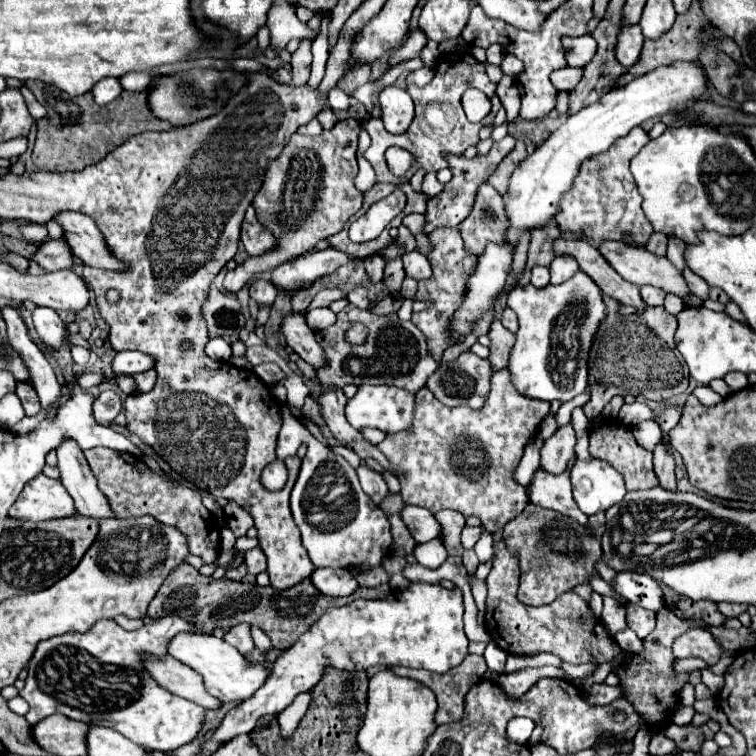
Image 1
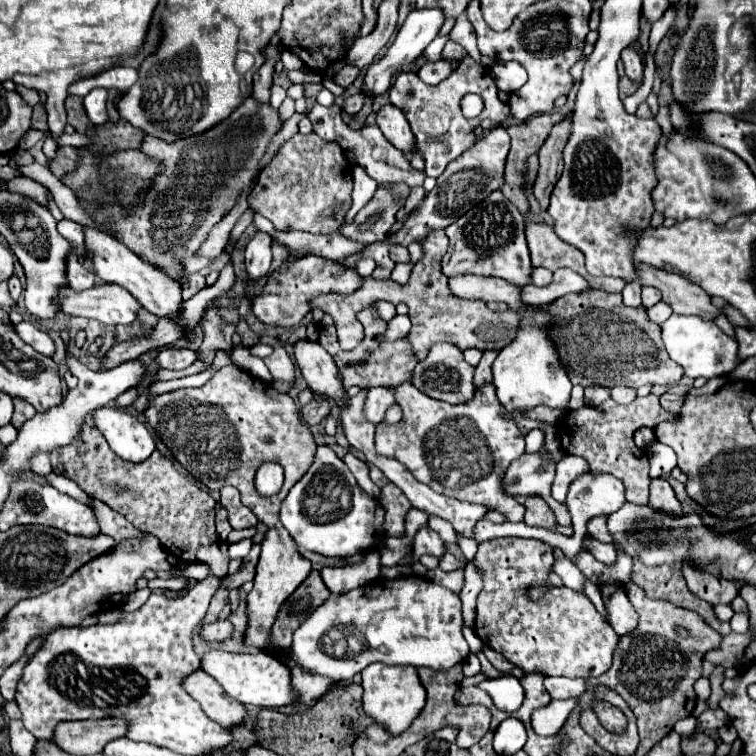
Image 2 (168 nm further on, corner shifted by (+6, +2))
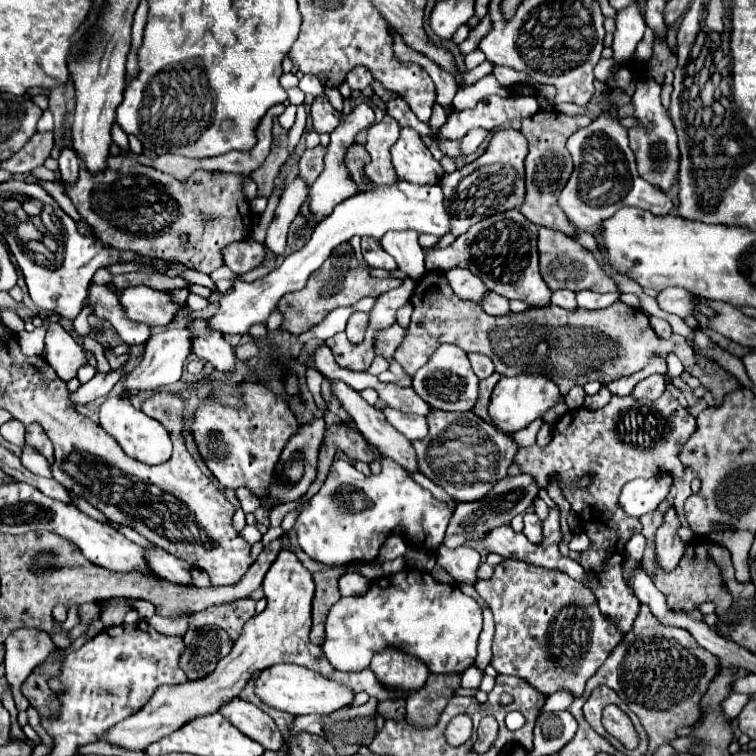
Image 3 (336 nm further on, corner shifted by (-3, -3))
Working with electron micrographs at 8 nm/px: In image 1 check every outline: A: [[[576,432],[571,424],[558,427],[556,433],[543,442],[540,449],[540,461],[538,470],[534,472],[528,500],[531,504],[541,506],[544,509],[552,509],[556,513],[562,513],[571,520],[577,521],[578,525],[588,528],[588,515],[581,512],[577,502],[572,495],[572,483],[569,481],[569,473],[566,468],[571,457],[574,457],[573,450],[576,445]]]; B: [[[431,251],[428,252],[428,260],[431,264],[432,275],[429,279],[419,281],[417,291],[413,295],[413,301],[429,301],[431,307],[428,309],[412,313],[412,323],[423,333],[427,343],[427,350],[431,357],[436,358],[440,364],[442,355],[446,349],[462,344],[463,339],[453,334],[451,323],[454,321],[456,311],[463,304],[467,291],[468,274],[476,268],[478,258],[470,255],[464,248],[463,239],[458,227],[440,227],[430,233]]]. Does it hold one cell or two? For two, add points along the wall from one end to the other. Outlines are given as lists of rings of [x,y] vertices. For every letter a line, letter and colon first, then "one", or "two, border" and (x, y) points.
A: two, border (538, 470), (544, 469), (552, 473), (565, 471)
B: one

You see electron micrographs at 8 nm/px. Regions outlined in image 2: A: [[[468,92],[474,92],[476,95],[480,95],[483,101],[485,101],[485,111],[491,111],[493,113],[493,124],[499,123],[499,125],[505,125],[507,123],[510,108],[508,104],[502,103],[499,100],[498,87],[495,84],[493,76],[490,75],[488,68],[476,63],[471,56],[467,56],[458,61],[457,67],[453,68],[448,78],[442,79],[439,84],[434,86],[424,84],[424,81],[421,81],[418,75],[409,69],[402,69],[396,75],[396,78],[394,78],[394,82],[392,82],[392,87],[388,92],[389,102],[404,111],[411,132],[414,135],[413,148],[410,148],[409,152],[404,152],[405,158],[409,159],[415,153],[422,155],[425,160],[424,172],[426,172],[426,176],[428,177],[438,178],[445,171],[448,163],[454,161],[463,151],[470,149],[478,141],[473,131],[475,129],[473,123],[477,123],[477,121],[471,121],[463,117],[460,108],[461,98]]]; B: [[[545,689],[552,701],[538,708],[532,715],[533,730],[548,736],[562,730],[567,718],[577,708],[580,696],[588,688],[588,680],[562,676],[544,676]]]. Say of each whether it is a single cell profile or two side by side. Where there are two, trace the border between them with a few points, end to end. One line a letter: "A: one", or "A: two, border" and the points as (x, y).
A: one
B: two, border (579, 698), (571, 696), (552, 700)

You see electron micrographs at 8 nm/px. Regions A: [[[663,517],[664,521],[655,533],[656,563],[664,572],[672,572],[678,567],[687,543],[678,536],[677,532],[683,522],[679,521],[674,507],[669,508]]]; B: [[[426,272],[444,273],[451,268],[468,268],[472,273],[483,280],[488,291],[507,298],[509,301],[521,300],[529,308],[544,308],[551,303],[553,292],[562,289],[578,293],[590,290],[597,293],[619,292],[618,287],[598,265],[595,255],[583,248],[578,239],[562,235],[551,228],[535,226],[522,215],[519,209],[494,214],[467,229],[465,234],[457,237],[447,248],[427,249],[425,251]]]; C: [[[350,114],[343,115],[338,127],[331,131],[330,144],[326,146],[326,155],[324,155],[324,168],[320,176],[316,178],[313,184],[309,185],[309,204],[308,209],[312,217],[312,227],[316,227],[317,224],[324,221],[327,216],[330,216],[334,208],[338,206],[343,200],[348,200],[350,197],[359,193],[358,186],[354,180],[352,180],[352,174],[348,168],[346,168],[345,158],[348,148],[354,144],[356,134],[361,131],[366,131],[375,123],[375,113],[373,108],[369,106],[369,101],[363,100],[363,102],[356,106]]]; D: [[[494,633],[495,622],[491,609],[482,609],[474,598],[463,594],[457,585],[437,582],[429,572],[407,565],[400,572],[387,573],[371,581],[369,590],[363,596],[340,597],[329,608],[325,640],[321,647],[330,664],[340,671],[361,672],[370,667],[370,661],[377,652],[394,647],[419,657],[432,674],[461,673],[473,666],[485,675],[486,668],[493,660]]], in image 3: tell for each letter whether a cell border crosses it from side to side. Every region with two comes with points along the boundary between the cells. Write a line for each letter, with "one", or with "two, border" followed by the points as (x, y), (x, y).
A: one
B: two, border (539, 227), (536, 240), (538, 271), (546, 286), (552, 292)
C: one
D: two, border (483, 609), (482, 626), (478, 636), (473, 665)

